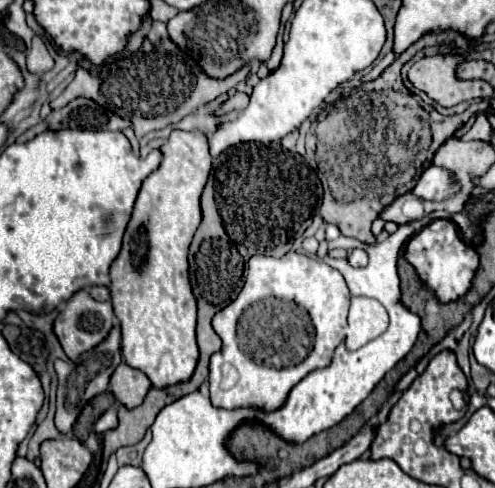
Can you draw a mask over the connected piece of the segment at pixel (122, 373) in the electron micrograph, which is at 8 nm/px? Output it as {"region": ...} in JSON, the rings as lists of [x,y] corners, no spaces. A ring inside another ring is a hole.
{"region":[[[121,363],[111,377],[111,387],[113,387],[115,399],[119,403],[123,403],[125,407],[133,409],[133,407],[141,405],[141,401],[149,393],[151,381],[143,371],[133,369],[127,363]]]}

